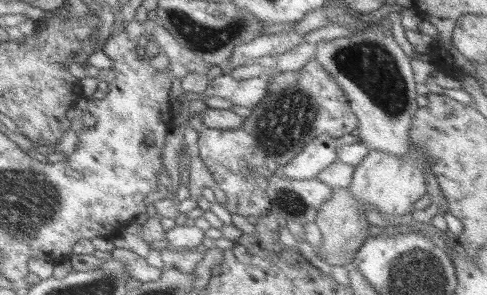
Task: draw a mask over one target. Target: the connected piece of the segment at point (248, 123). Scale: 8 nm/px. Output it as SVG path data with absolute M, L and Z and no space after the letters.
M313 58L298 71L285 71L269 77L267 80L269 87L267 87L265 99L251 108L252 117L244 118L243 127L227 130L207 128L199 133L197 141L199 154L195 156L201 158L214 181L225 192L227 202L222 206L231 215L236 214L246 218L269 215L271 202L267 196L266 188L267 178L271 174L278 172L294 156L297 156L313 138L321 136L321 134L329 134L329 136L339 138L355 130L358 120L353 114L344 92L335 82L334 77L329 75L324 67Z

